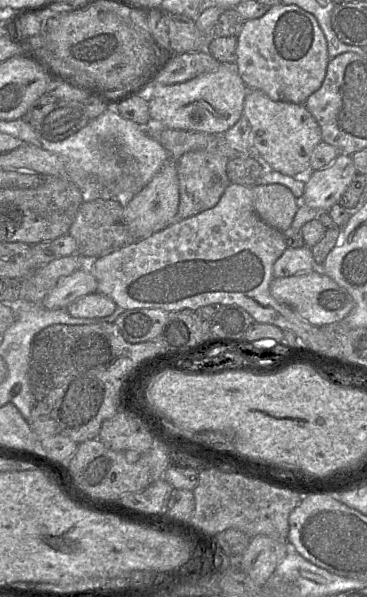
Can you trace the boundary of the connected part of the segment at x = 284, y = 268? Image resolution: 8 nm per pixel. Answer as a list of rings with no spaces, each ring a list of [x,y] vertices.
[[[287,247],[273,265],[273,277],[284,278],[317,269],[311,247]]]

